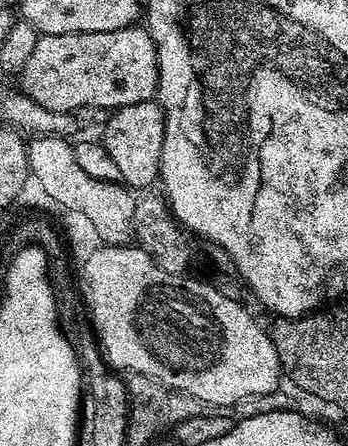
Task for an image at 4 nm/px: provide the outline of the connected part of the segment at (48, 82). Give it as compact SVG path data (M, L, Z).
M135 24L112 32L84 32L83 34L44 34L32 48L26 67L20 75L21 89L36 104L61 114L82 112L85 106L113 112L123 106L149 102L158 93L158 50L149 29Z

